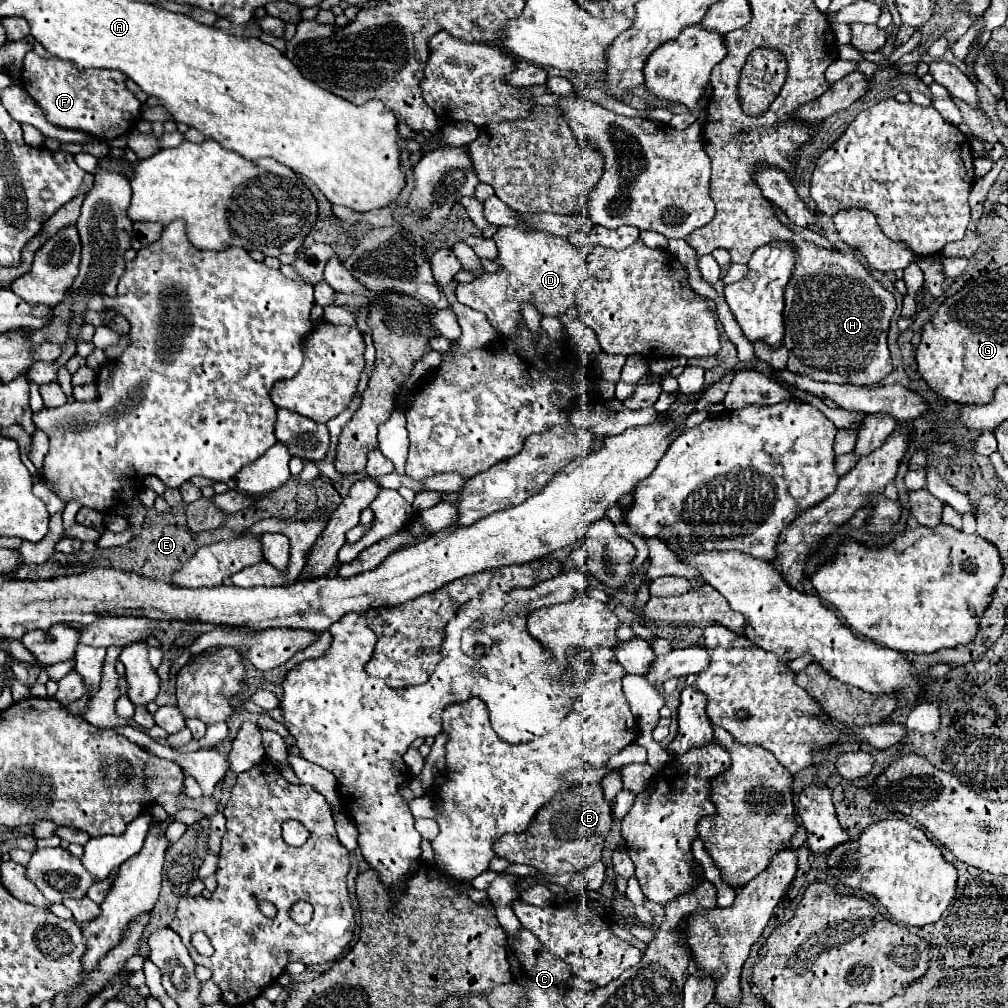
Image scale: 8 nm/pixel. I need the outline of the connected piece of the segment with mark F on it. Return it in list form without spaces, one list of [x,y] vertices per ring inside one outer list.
[[[28,51],[22,67],[22,87],[44,111],[46,119],[64,129],[76,129],[90,133],[102,141],[112,141],[126,131],[132,123],[140,119],[140,101],[126,89],[126,77],[120,71],[106,69],[86,69],[78,71],[70,61],[60,61],[56,57],[44,59],[34,51]]]

